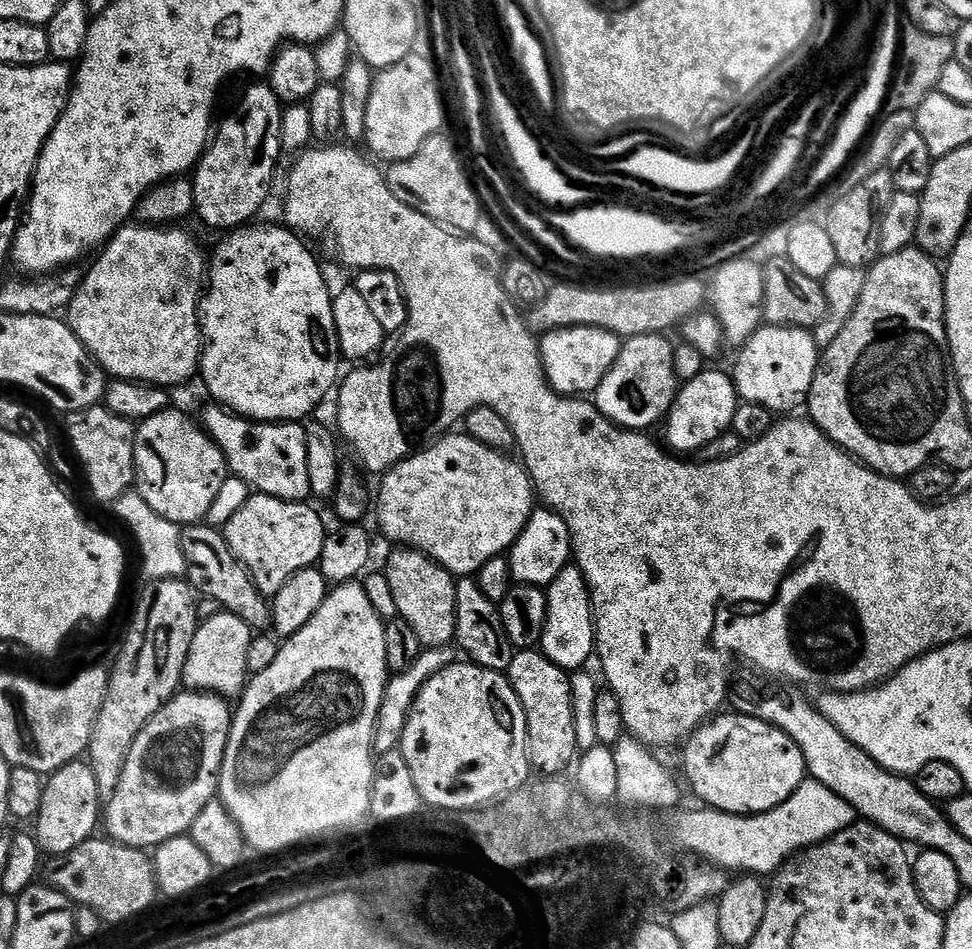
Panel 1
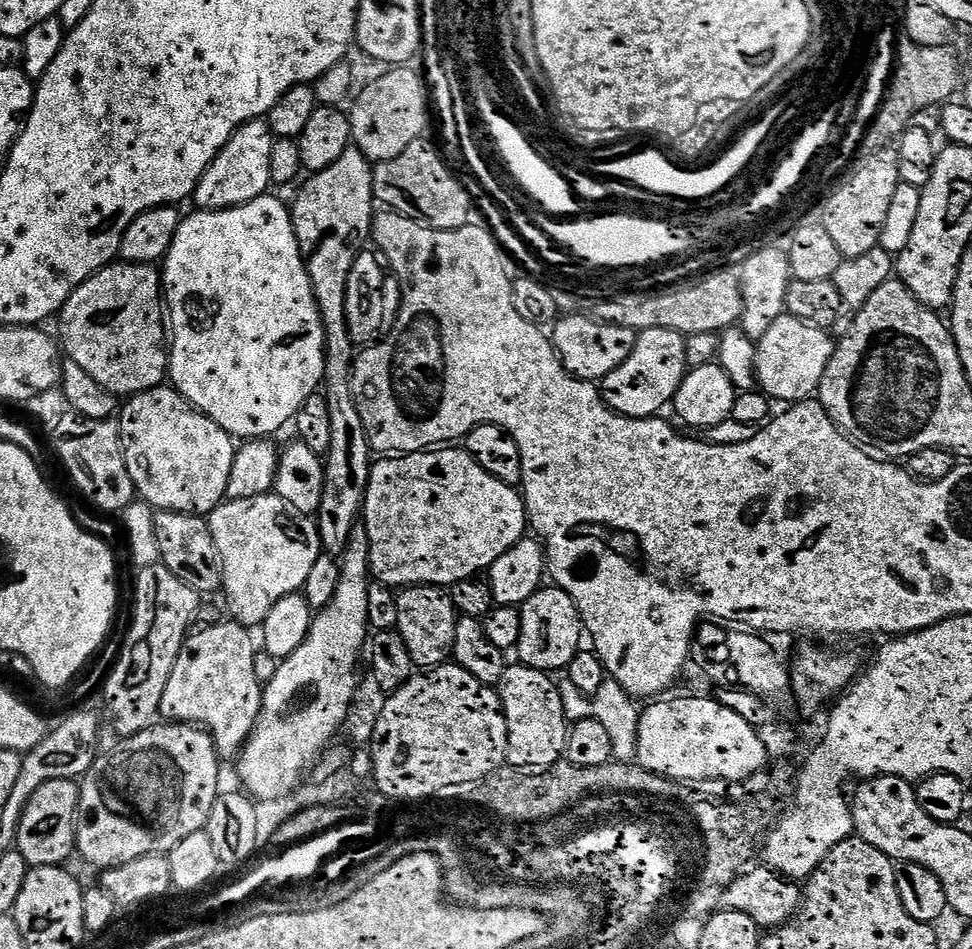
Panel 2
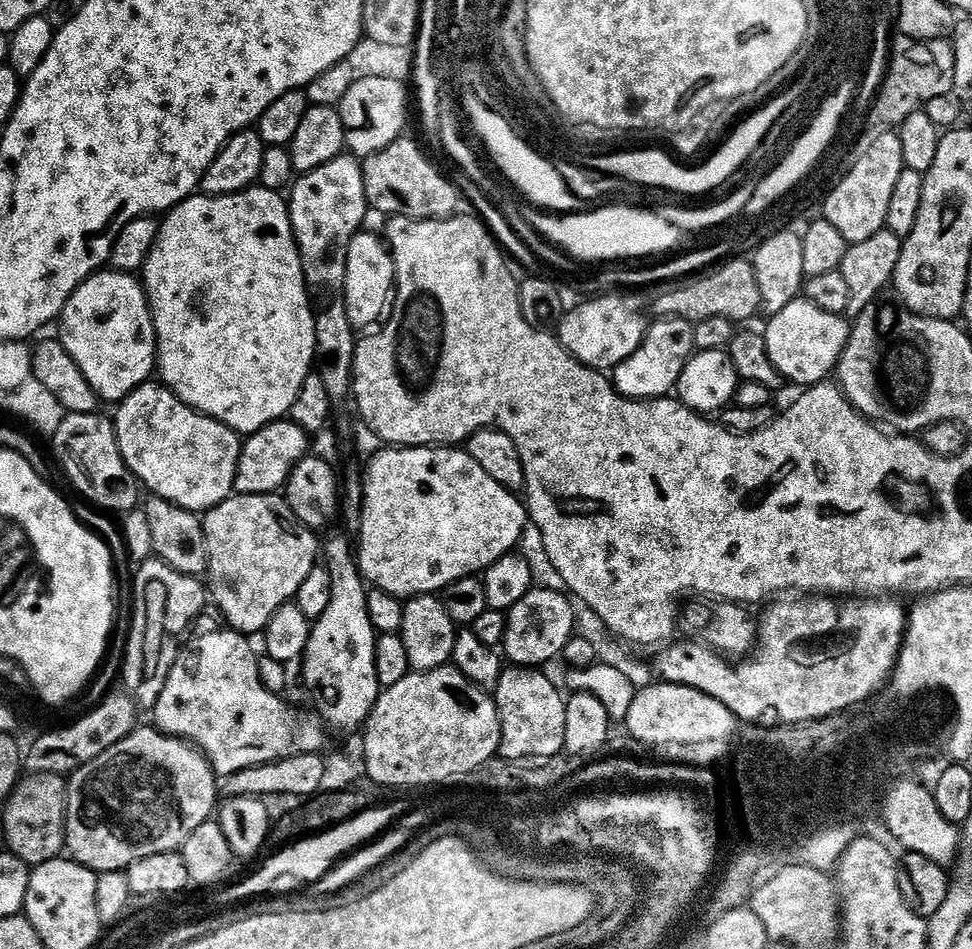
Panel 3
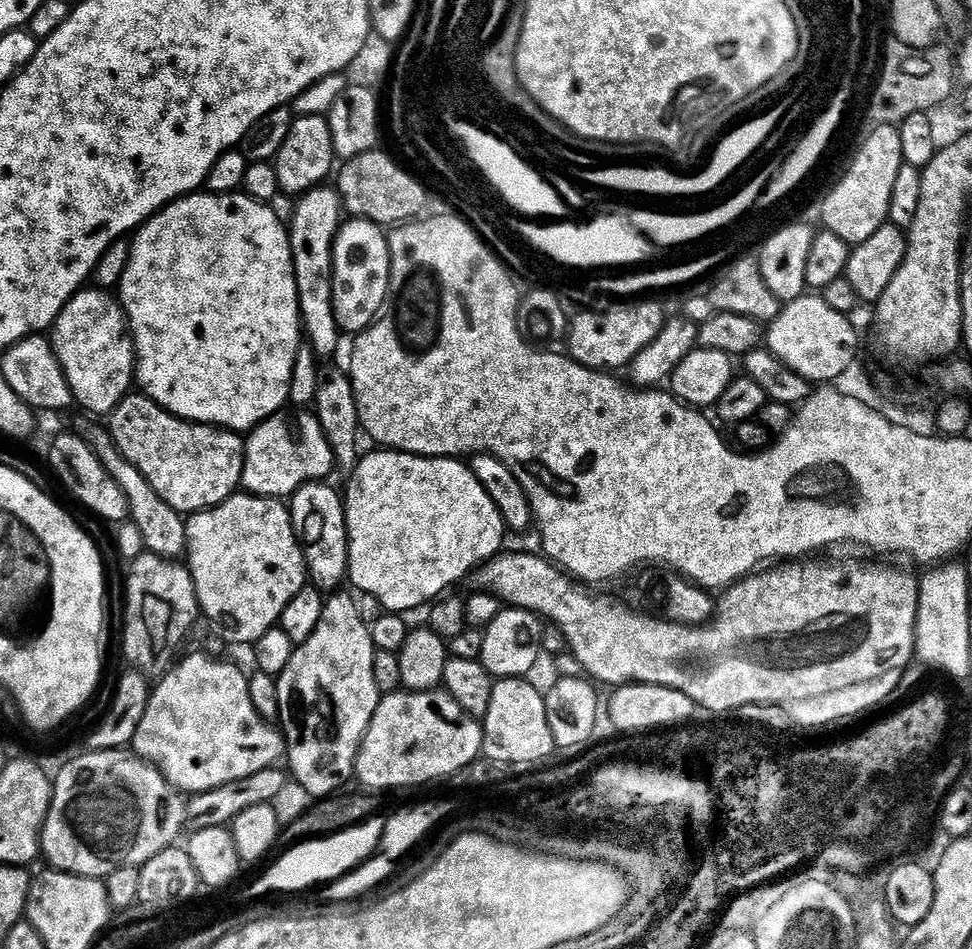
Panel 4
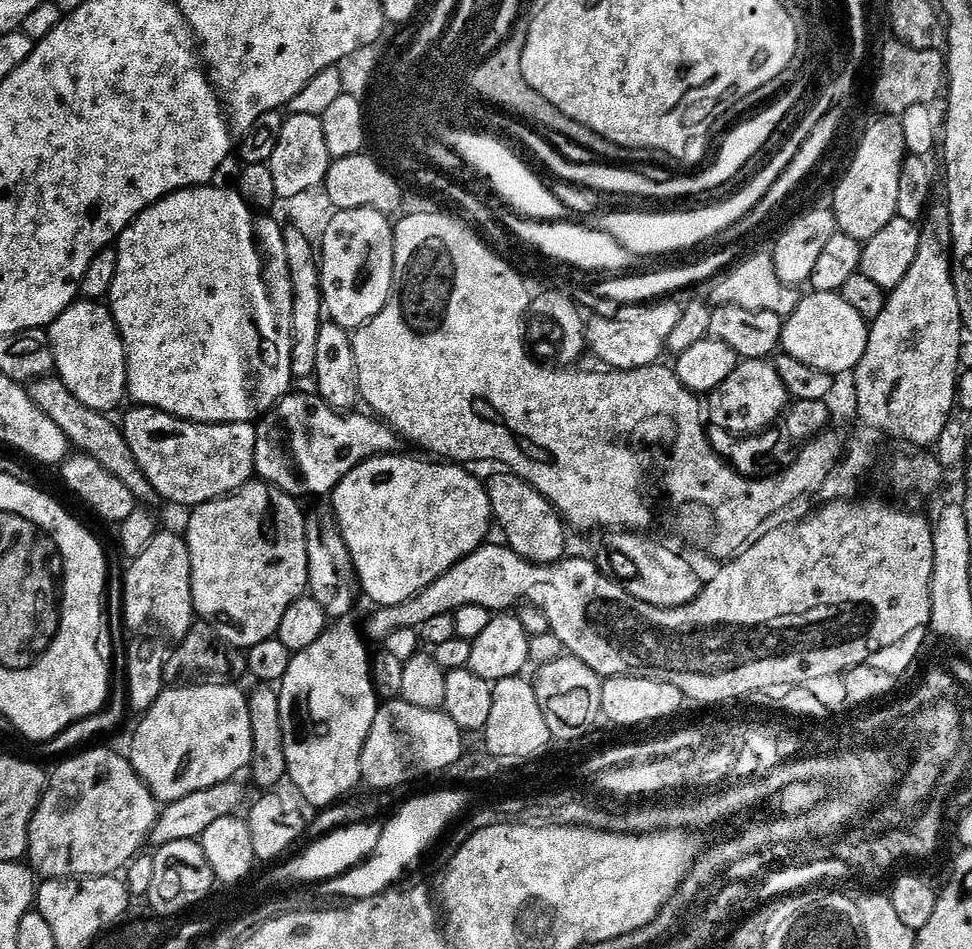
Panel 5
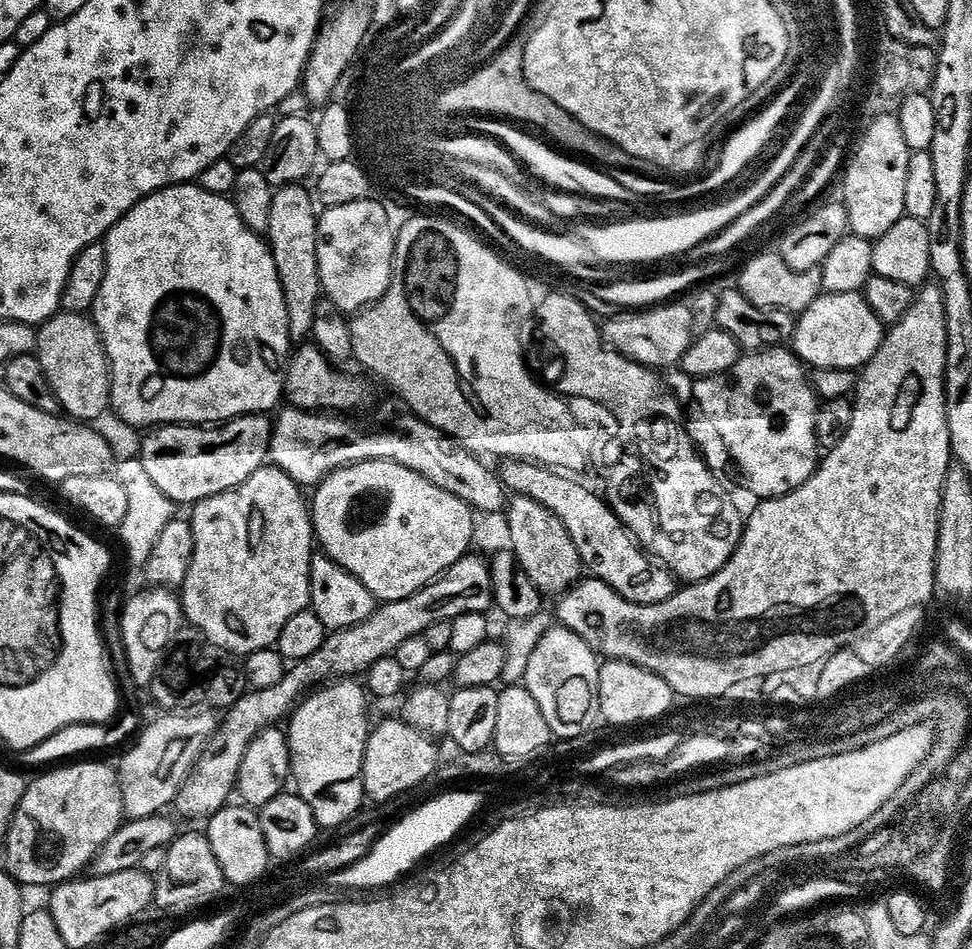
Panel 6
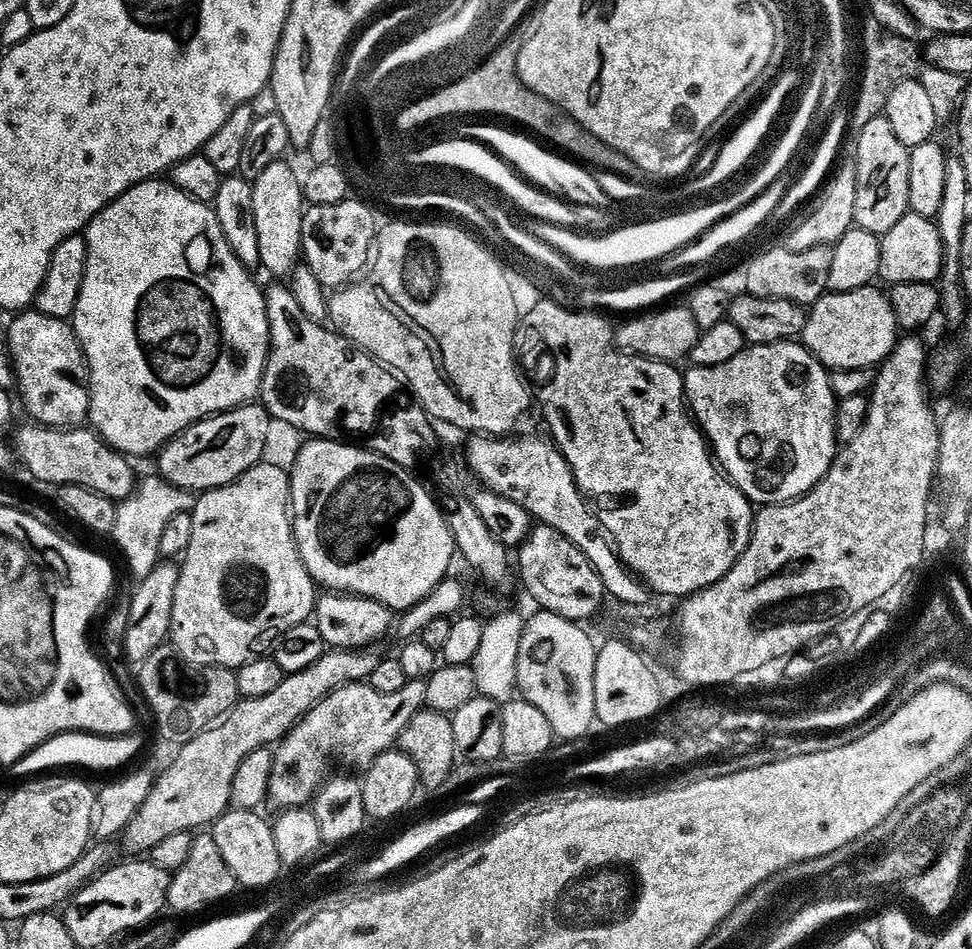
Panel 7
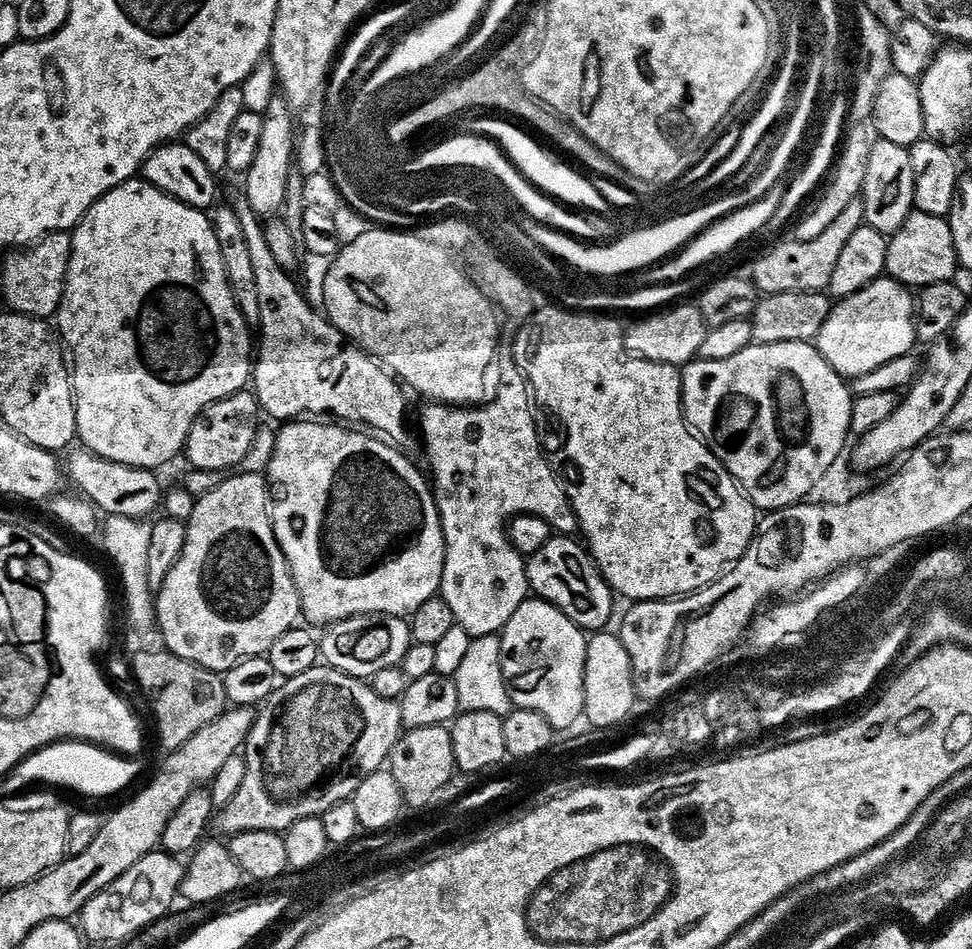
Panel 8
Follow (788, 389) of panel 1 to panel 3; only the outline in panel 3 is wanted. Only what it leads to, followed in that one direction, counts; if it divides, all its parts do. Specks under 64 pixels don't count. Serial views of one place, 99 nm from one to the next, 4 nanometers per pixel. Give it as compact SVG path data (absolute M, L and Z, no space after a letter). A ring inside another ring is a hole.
M797 298L767 322L762 348L777 377L784 379L785 376L790 383L799 386L811 386L825 383L835 373L840 355L848 345L850 324L847 319L823 312L808 300Z

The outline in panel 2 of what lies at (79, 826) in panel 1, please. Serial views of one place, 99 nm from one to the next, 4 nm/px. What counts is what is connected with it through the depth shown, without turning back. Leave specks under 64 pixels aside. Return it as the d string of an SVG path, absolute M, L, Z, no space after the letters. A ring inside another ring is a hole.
M51 780L42 786L28 800L21 816L15 851L26 858L34 868L60 866L71 852L77 851L76 826L80 815L80 784L76 780Z

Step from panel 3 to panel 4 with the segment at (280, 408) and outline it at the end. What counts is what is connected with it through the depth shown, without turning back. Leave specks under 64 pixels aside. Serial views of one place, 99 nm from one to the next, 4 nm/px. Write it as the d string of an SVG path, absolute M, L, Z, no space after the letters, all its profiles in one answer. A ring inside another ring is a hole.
M237 190L235 192L229 192L227 194L189 194L187 196L181 196L179 200L172 201L171 204L167 204L165 208L160 209L159 212L155 212L151 218L144 221L139 228L135 229L134 237L131 241L128 250L128 261L126 262L126 270L122 274L118 285L118 299L123 307L125 317L128 321L130 329L130 335L132 342L136 346L136 370L134 373L135 383L140 384L139 391L150 397L158 407L165 408L168 412L174 416L179 416L182 420L190 420L197 424L211 424L213 426L219 426L225 430L231 430L237 434L247 434L252 429L257 428L263 420L271 418L275 412L281 411L289 403L288 395L290 394L290 382L292 381L292 375L294 374L294 362L296 356L300 352L302 347L302 319L300 316L300 295L298 294L298 286L296 285L296 275L294 274L294 262L292 261L292 242L290 239L289 229L282 221L276 217L276 212L272 209L271 203L263 200L255 200L253 196L245 194L243 191Z

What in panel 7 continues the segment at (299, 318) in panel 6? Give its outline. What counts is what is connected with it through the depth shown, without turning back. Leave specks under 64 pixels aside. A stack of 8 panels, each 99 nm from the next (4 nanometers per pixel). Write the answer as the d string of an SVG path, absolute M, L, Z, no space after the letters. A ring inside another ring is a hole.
M283 159L275 160L266 170L255 177L254 222L258 226L258 250L260 268L268 271L272 278L288 278L301 263L304 250L304 213L306 201L301 177Z

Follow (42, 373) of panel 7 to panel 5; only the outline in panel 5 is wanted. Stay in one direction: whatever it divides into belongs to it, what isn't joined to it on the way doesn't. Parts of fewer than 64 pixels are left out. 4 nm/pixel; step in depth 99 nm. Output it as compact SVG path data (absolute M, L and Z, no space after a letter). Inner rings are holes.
M77 299L47 329L52 357L56 363L55 375L90 410L105 414L126 400L128 391L128 359L124 354L124 339L120 336L112 313L103 303L95 300Z

